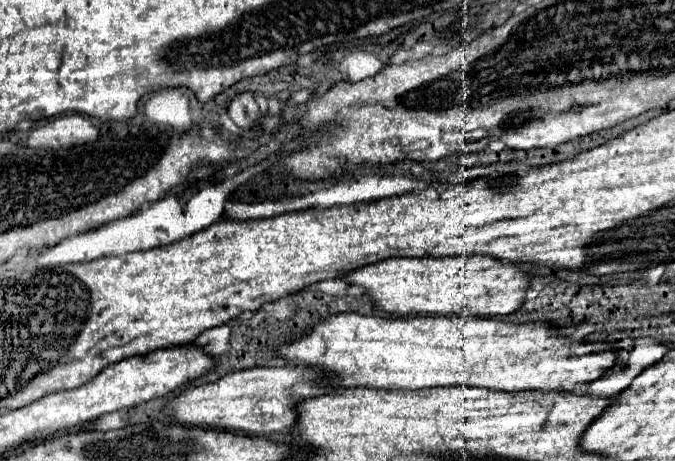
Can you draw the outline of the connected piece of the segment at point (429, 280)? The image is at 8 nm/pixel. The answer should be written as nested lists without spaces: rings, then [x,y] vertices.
[[[449,256],[449,258],[389,258],[383,262],[367,264],[343,276],[353,286],[361,286],[365,294],[371,298],[371,304],[387,314],[409,316],[501,316],[515,312],[523,300],[529,276],[523,274],[515,264],[503,264],[491,256]]]

